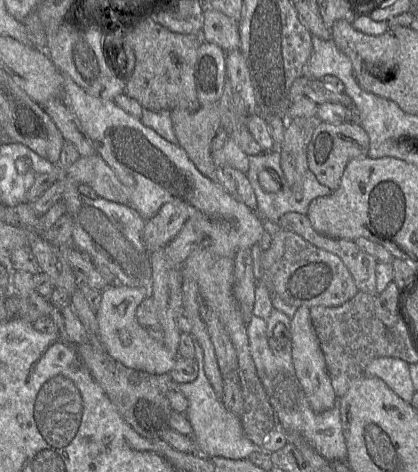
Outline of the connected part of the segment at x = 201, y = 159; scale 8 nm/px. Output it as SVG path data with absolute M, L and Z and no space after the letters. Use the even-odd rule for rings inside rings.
M218 103L201 106L194 112L173 109L170 111L170 115L178 145L186 151L190 160L203 175L218 182L218 167L213 161L211 150L211 142L217 130L221 127Z

